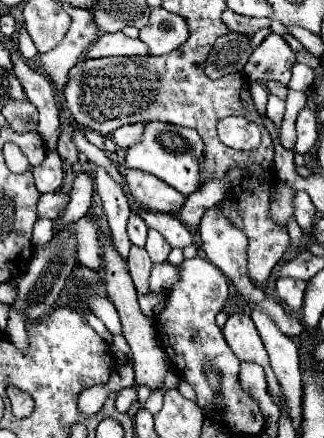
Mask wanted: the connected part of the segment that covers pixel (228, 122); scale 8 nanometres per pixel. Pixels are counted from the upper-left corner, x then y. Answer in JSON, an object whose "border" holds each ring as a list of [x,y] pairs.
{"border":[[[223,118],[217,124],[219,138],[225,146],[237,150],[253,150],[261,144],[261,136],[257,132],[257,124],[245,118]]]}

